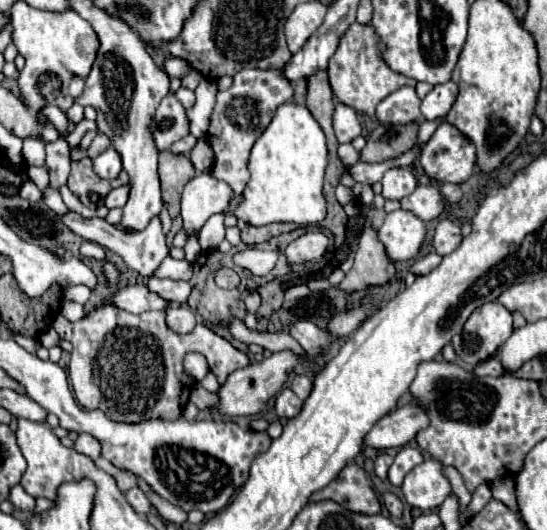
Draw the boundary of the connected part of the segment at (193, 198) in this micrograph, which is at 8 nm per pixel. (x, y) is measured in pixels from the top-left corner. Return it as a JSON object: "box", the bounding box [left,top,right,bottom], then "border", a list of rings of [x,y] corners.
{"box":[182,174,232,264],"border":[[[198,174],[186,184],[182,194],[182,220],[184,232],[188,234],[184,252],[190,264],[200,256],[198,244],[200,228],[212,214],[224,212],[230,198],[232,188],[226,182],[212,178],[210,174]]]}

